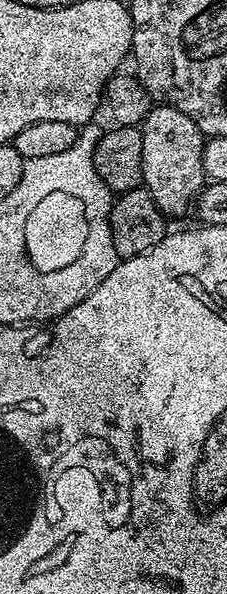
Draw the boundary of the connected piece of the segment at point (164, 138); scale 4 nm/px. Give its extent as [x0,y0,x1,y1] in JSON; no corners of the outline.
[140,104,206,216]

